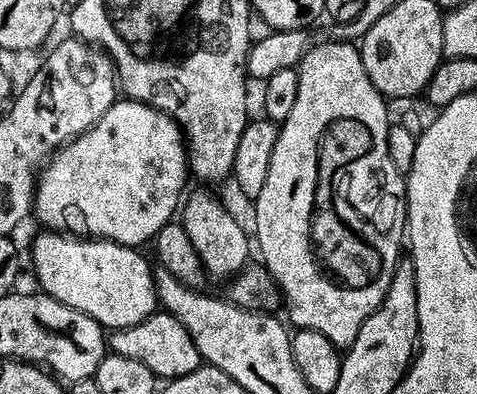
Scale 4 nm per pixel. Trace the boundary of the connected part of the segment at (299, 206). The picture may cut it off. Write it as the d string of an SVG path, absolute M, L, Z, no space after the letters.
M332 39L333 41L321 41L318 43L310 44L309 50L306 51L301 57L300 65L296 66L297 74L299 75L299 92L295 98L295 104L291 107L291 115L287 115L285 121L280 122L279 132L277 135L277 142L275 143L275 151L271 155L271 167L267 167L267 183L263 183L263 191L259 191L259 195L255 198L257 205L253 209L253 225L257 228L257 237L255 233L255 249L261 252L260 260L265 266L265 270L269 272L274 279L277 280L277 287L281 290L283 298L283 309L289 312L289 317L294 321L294 326L297 329L310 329L311 331L319 331L323 335L327 335L327 339L331 339L331 343L336 345L338 350L344 351L350 345L355 343L355 339L359 335L359 327L363 327L363 323L371 316L375 310L383 303L383 299L387 295L387 287L391 287L391 279L397 270L398 261L403 257L403 242L407 237L407 202L405 200L405 182L406 178L403 173L396 169L395 163L392 162L391 155L388 154L388 131L391 126L391 119L389 119L389 109L387 106L386 98L382 97L371 79L367 75L367 71L363 67L363 59L361 58L360 48L356 44L342 41L340 39Z

